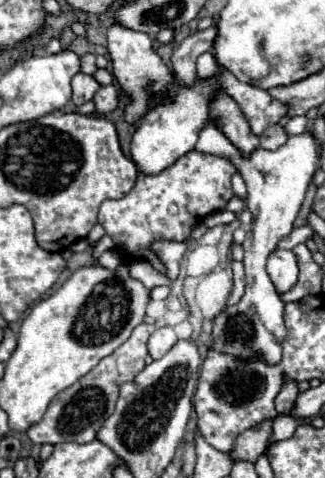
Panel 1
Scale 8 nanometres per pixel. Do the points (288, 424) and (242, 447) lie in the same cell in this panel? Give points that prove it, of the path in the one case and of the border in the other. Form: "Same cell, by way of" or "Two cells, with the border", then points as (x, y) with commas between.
Two cells, with the border (270, 443), (269, 440), (273, 435), (274, 419)

